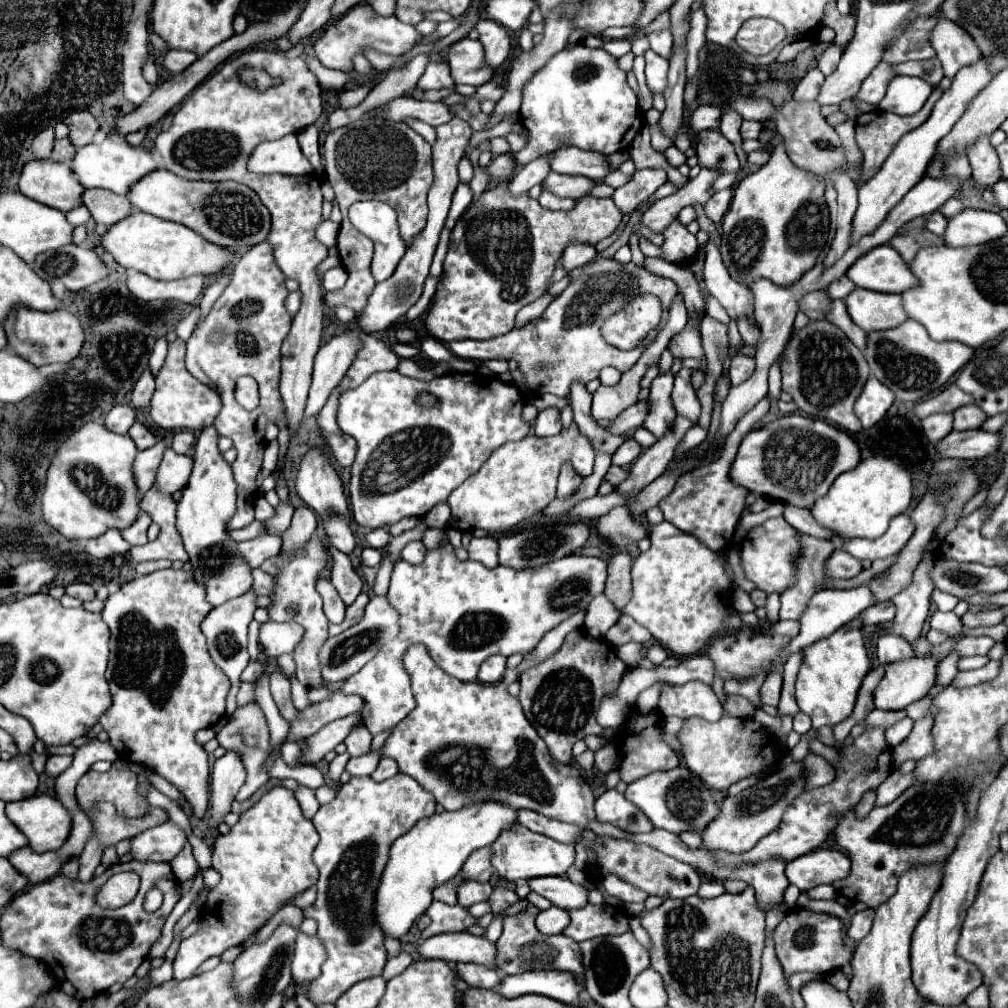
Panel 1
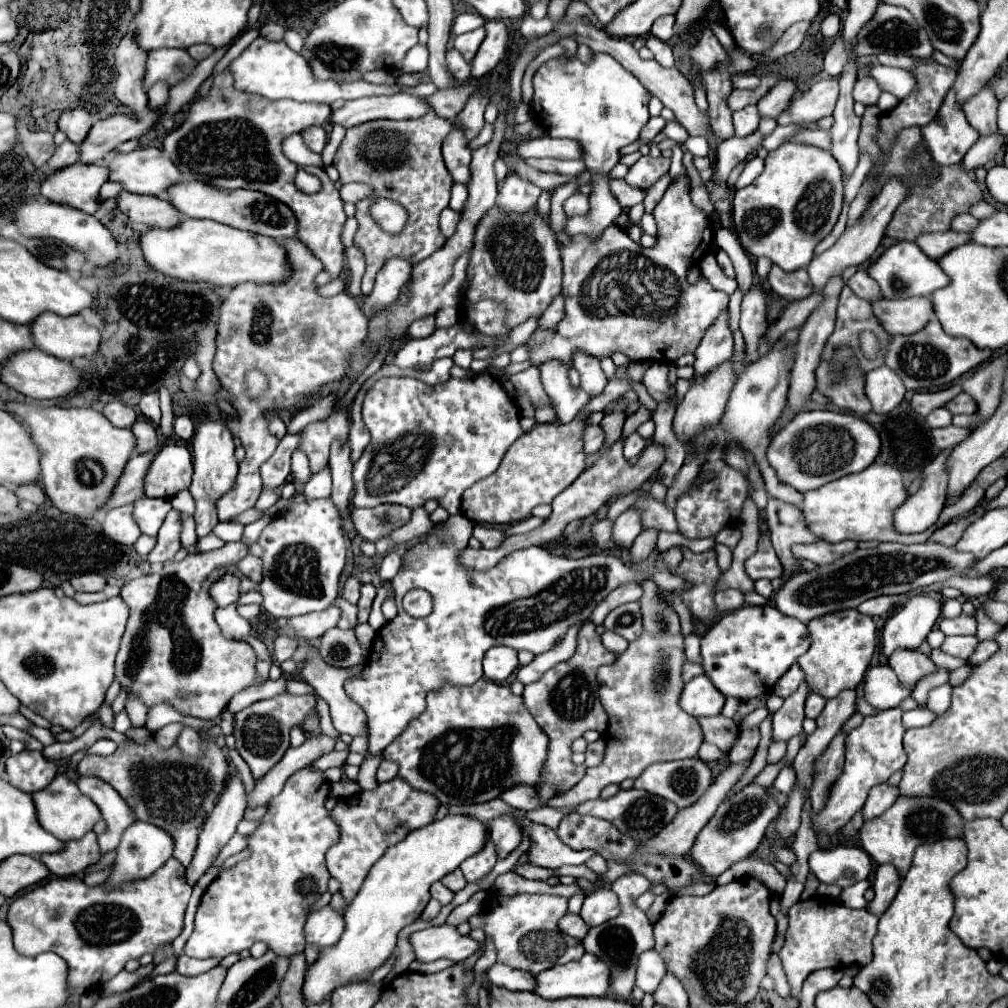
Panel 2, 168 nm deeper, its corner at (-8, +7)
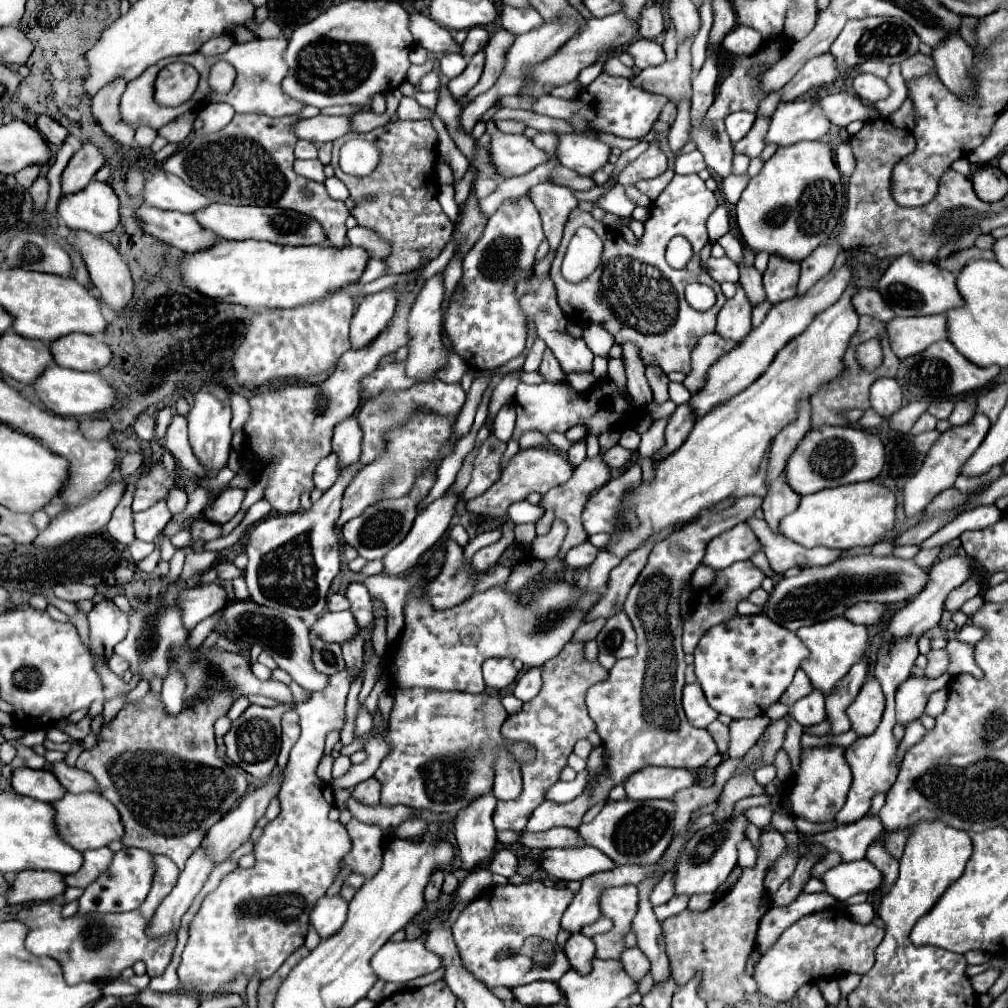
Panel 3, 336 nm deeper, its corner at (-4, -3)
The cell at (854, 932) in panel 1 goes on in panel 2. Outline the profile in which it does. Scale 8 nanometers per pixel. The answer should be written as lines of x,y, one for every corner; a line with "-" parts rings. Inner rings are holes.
878,866
876,870
876,880
874,880
874,900
868,904
868,912
874,914
874,916
882,916
888,906
892,904
896,892
898,892
898,886
900,886
900,878
898,878
898,872
894,866

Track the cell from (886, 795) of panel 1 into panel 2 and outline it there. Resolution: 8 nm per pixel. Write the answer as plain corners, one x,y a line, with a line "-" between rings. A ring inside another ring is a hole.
884,782
884,784
878,784
870,790
868,794
868,800
864,804
864,820
868,818
876,818
880,816
882,812
886,812
894,802
896,802
898,794
896,794
896,786

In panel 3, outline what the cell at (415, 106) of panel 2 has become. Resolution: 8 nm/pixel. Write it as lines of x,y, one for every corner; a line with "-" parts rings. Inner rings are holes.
314,116
308,120
296,122
292,132
298,140
308,140
314,144
332,142
350,132
350,120
346,116

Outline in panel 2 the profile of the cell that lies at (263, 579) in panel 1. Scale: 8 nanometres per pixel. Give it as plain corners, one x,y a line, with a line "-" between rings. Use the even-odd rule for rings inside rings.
246,556
246,558
238,564
238,568
240,568
242,574
246,574
248,578
252,578
254,582
258,582
258,580
262,578
262,562
260,562
260,558
256,558
256,556

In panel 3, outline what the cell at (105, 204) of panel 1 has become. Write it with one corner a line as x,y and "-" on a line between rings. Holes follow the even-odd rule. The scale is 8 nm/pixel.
142,206
138,208
136,218
140,220
142,230
188,254
202,252
220,240
220,236
216,236
212,230
200,226
192,214

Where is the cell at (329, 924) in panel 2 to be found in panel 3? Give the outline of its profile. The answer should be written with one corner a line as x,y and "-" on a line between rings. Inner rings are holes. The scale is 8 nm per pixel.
324,894
316,902
316,908
312,910
310,922
314,924
316,932
322,938
328,938
328,936
336,934
344,926
346,912
348,912
348,902
340,894
334,894
334,896

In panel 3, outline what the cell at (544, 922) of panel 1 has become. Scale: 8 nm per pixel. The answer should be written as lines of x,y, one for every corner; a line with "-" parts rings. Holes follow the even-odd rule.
572,934
566,942
566,956
570,960
570,966
580,974
588,974
592,970
594,952
596,946
592,938
586,938
584,934

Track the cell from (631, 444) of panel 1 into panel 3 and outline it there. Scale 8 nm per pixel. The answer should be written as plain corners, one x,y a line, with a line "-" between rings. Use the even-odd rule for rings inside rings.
614,446
614,448
610,448
610,450
606,450
606,452
602,454
602,460
604,460
610,468
622,468
622,466
628,464
630,456
632,456
630,450
626,450
626,448
622,448
622,446

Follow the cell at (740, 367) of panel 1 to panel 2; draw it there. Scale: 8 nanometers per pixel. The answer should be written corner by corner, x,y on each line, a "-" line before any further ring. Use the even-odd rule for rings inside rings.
752,286
750,292
742,300
742,318
740,318
740,332
746,342
746,356
748,362
760,360
760,338
766,332
766,308
768,308
768,294
764,288

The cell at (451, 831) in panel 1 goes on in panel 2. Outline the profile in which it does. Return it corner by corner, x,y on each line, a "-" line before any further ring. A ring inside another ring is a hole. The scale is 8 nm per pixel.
448,814
442,820
412,830
402,842
388,848
384,858
372,866
358,896
344,912
346,928
336,946
328,946
320,952
318,960
308,968
304,982
306,1002
322,1002
334,988
352,980
364,980
394,952
398,932
416,922
430,900
430,886
442,880
448,872
456,870
466,858
478,854
488,838
488,824
466,816

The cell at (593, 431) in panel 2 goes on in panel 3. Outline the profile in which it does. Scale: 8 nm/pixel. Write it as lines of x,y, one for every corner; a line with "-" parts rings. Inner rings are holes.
576,442
570,450
568,450
568,462
576,468
578,464
582,464
582,460
586,458
586,442

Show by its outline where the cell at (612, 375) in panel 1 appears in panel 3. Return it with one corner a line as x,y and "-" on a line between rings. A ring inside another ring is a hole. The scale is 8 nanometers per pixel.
590,322
584,326
582,338
588,342
590,350
596,356
608,356
608,350
614,344
614,336
604,328
604,324
596,324
596,322

